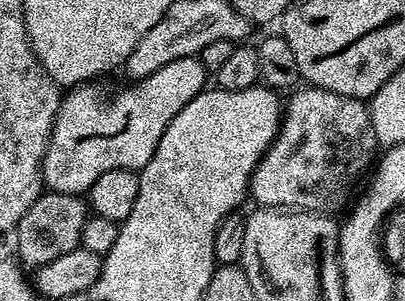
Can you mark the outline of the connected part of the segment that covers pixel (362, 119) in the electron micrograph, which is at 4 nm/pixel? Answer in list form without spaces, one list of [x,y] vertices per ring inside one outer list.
[[[302,88],[289,94],[290,101],[288,97],[284,105],[282,124],[278,126],[278,136],[254,168],[248,193],[251,198],[258,200],[259,206],[267,209],[330,215],[335,212],[333,209],[338,209],[346,200],[351,200],[350,192],[361,179],[362,172],[371,168],[375,160],[374,149],[377,150],[379,144],[372,127],[370,110],[359,98],[345,97],[327,89]]]

